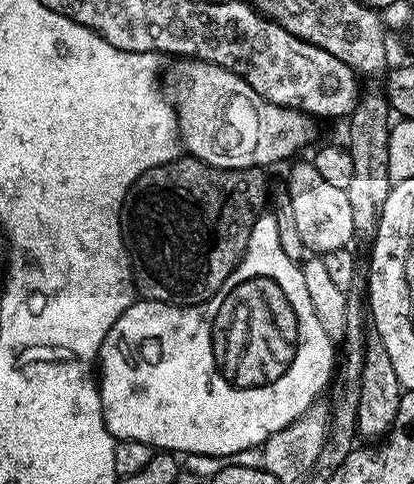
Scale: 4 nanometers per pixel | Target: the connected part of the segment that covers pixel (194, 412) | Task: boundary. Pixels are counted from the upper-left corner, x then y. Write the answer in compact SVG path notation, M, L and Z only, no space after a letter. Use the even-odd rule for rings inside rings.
M263 212L248 237L245 254L214 296L194 306L172 306L146 298L135 300L131 306L119 313L116 324L110 326L108 336L102 337L100 370L101 366L102 378L100 377L98 395L102 398L102 425L110 433L111 439L135 438L153 446L158 452L177 452L182 456L203 454L219 460L230 460L234 453L241 450L261 447L262 443L268 441L276 432L288 428L297 418L308 413L310 407L321 399L318 397L327 393L336 374L336 342L320 326L320 316L316 316L316 308L312 308L312 300L308 297L308 288L304 288L304 272L301 265L290 260L283 251L276 215L273 212ZM242 282L250 282L250 290L246 294L242 290ZM228 302L232 310L230 322L226 326L222 324L220 328L218 322Z

